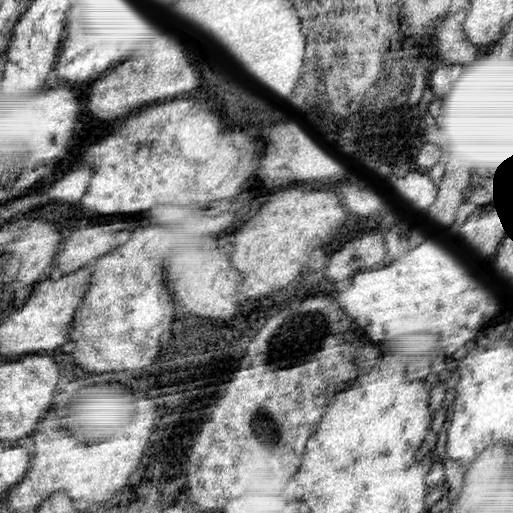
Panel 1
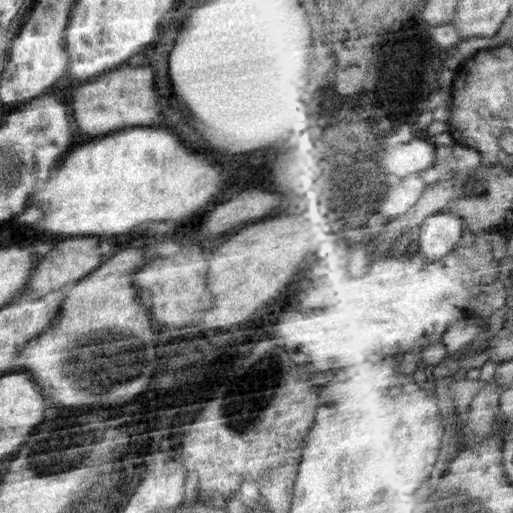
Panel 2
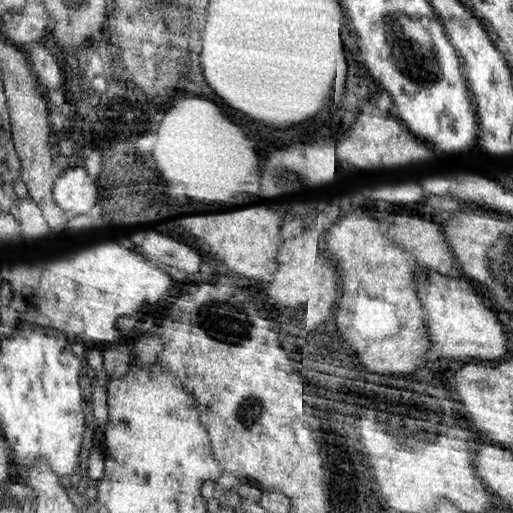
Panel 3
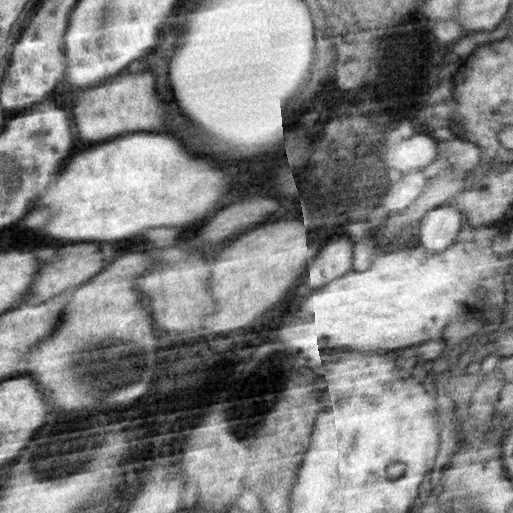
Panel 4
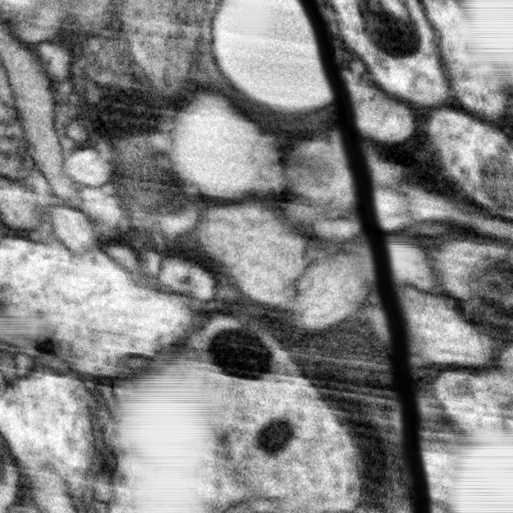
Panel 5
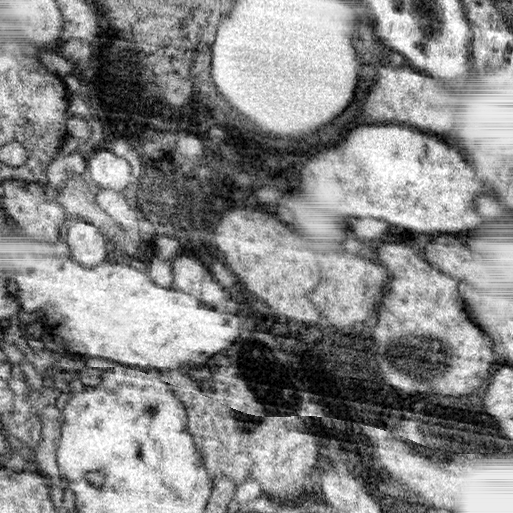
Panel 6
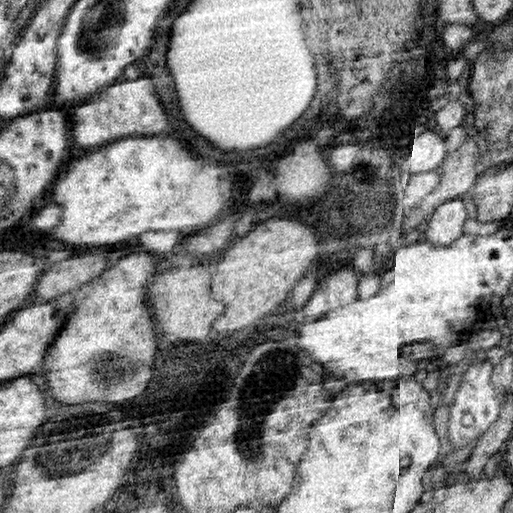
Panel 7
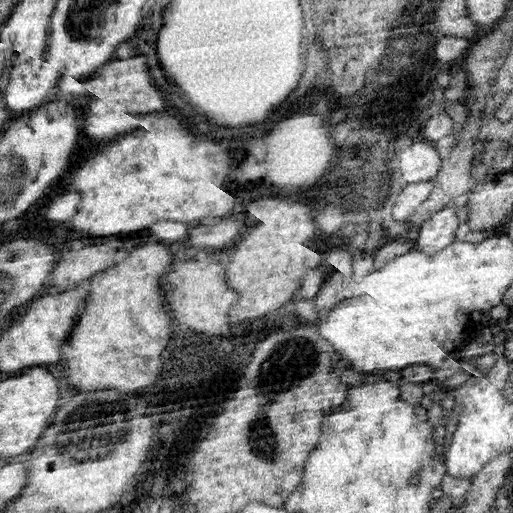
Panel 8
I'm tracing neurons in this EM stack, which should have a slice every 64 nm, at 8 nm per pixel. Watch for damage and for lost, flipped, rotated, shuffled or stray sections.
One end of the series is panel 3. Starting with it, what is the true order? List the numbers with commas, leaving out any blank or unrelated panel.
3, 5, 1, 8, 7, 6, 4, 2

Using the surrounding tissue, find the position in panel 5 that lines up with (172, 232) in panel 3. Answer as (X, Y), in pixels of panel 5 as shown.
(186, 254)

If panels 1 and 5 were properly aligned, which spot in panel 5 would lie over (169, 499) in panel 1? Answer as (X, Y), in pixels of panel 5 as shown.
(380, 501)

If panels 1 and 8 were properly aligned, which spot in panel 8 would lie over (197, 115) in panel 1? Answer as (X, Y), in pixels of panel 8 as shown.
(171, 130)

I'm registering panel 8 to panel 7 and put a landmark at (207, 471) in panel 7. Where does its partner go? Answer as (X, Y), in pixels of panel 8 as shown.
(217, 461)

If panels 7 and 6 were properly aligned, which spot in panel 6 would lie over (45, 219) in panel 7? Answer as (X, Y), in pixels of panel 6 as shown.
(483, 207)

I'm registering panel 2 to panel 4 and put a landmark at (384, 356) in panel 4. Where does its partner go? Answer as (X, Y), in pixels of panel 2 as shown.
(380, 362)

